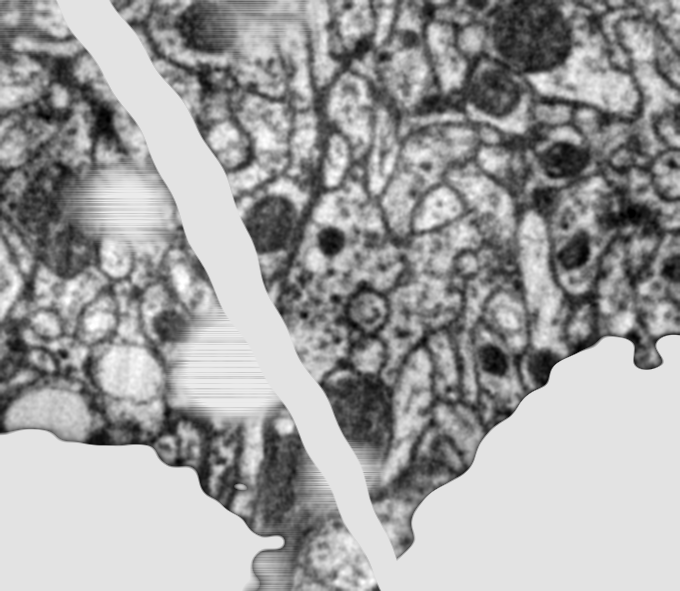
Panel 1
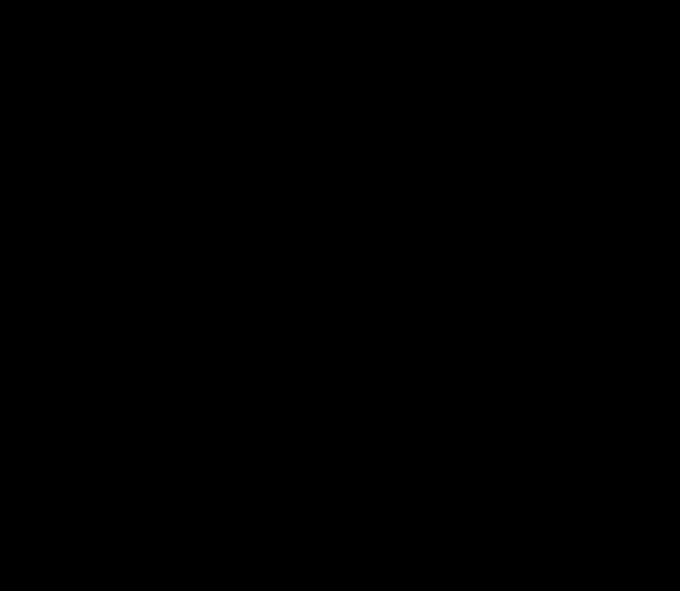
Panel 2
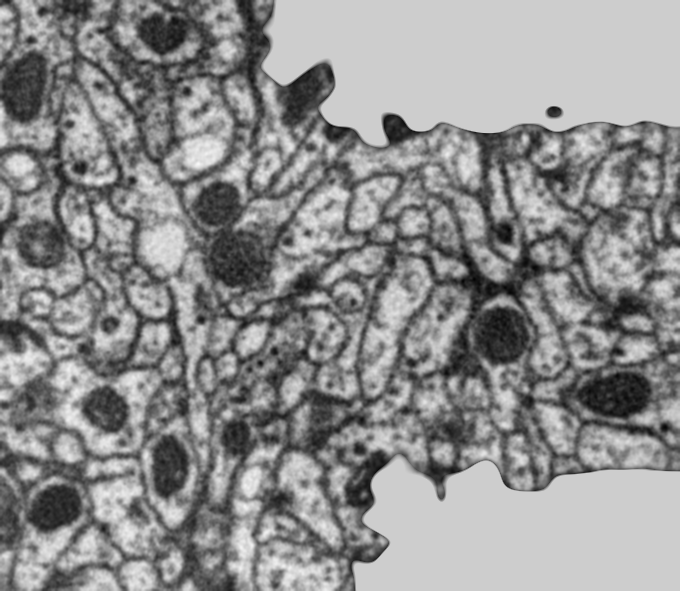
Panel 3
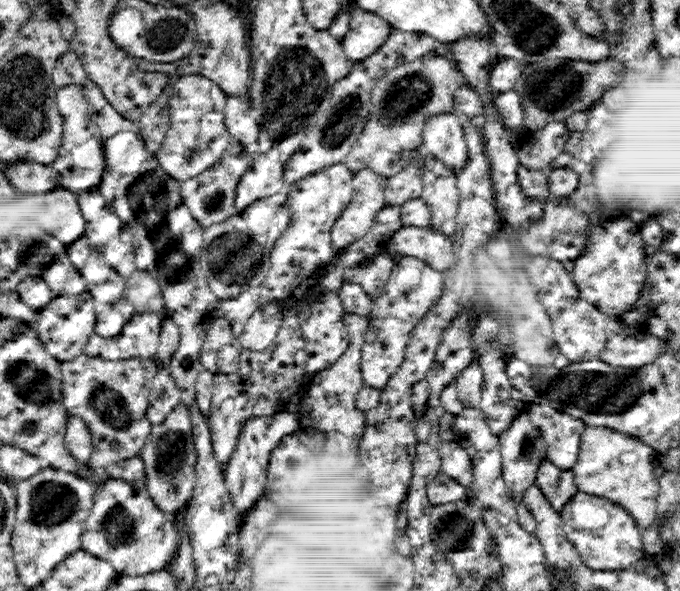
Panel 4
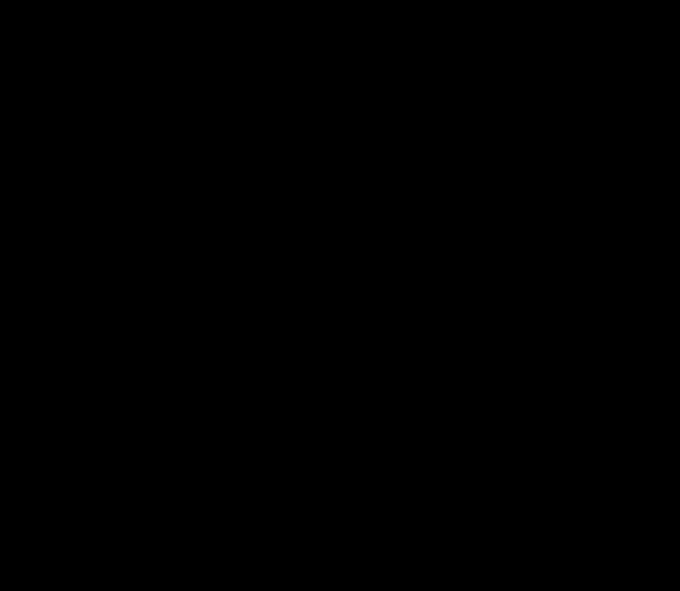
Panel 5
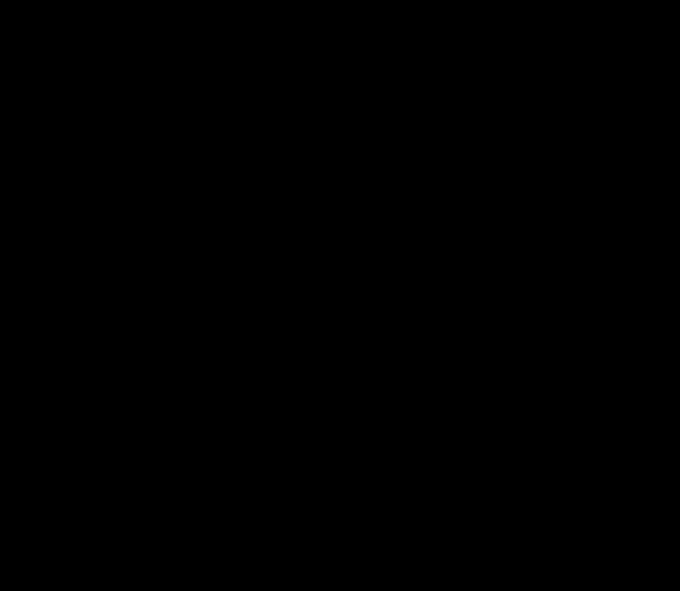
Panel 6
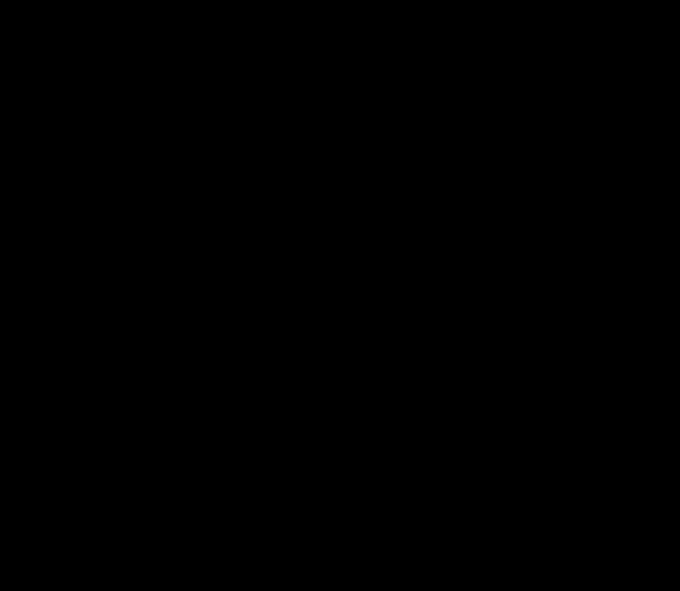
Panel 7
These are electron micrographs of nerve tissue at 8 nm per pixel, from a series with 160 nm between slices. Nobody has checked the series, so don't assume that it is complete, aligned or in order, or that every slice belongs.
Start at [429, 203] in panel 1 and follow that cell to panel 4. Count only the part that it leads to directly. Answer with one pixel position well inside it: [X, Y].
[369, 198]

